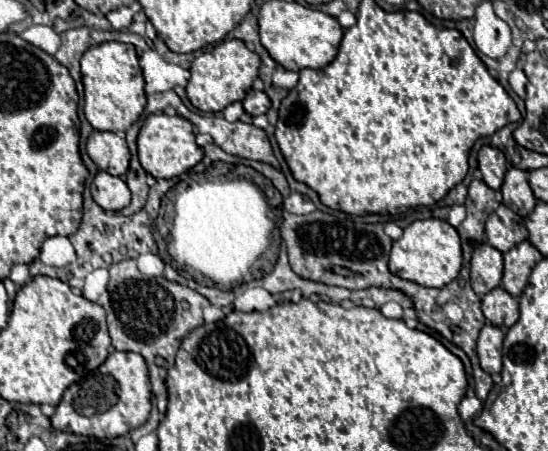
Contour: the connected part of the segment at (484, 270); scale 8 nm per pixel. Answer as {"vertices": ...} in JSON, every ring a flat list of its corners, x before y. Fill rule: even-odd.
{"vertices":[[486,243,478,245,470,261,470,281,474,293,482,299,488,291,496,289,502,279,502,253]]}

